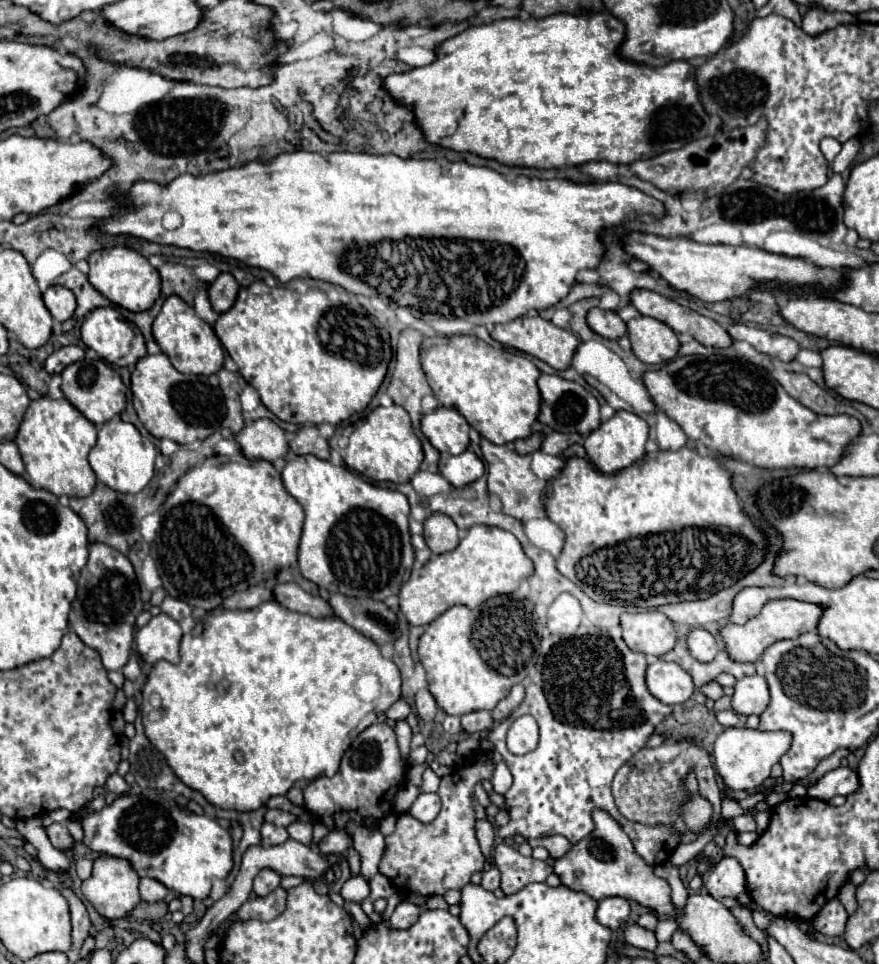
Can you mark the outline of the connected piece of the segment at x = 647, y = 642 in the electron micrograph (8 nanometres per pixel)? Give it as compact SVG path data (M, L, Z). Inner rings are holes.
M658 610L622 614L620 626L624 630L626 644L634 652L642 652L646 656L664 656L676 644L672 620Z

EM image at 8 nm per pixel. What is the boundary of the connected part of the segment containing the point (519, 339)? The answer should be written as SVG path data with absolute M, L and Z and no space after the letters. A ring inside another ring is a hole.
M522 316L522 318L516 318L512 322L496 324L494 330L490 332L490 336L496 342L504 344L504 346L510 346L510 348L516 348L516 350L522 350L522 352L526 352L530 356L540 358L542 362L550 364L556 370L566 370L570 366L570 360L574 356L574 348L580 344L578 336L574 336L570 330L558 328L558 326L550 324L550 320L544 320L540 316L534 316L534 318Z

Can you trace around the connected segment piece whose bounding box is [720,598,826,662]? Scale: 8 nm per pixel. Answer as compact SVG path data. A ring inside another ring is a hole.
M776 598L776 600L768 600L762 608L762 612L754 618L750 618L746 624L738 626L738 624L724 624L720 634L726 642L726 648L730 652L730 658L738 660L738 662L756 662L760 660L762 652L778 642L778 640L784 640L784 638L798 638L802 636L804 632L810 632L810 630L816 630L818 628L818 622L824 614L826 606L822 604L810 604L810 602L800 602L800 600L794 600L794 598Z

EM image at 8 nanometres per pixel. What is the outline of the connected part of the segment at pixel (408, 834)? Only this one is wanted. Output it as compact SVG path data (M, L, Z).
M466 760L454 772L440 782L442 810L434 822L422 824L420 820L410 820L410 814L400 814L396 830L386 836L386 852L380 862L380 872L392 880L396 886L408 886L424 896L444 894L448 890L462 890L474 872L484 870L484 854L480 852L476 840L476 812L472 806L474 784L490 780L494 774L494 764L484 760Z

